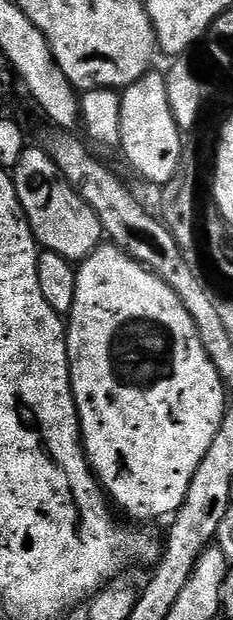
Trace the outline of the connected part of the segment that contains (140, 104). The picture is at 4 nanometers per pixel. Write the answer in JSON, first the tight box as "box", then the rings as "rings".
{"box":[119,72,183,186],"rings":[[[150,72],[145,75],[145,77],[141,78],[135,84],[131,84],[130,86],[124,87],[123,93],[121,94],[121,145],[119,147],[120,153],[125,153],[125,158],[130,162],[131,165],[134,166],[136,173],[140,175],[140,177],[144,178],[149,182],[154,182],[159,186],[165,186],[171,180],[171,176],[175,176],[175,172],[179,168],[179,164],[181,163],[181,144],[183,141],[183,131],[177,127],[175,124],[175,116],[171,116],[171,104],[167,100],[167,84],[165,83],[164,77],[159,73]]]}

